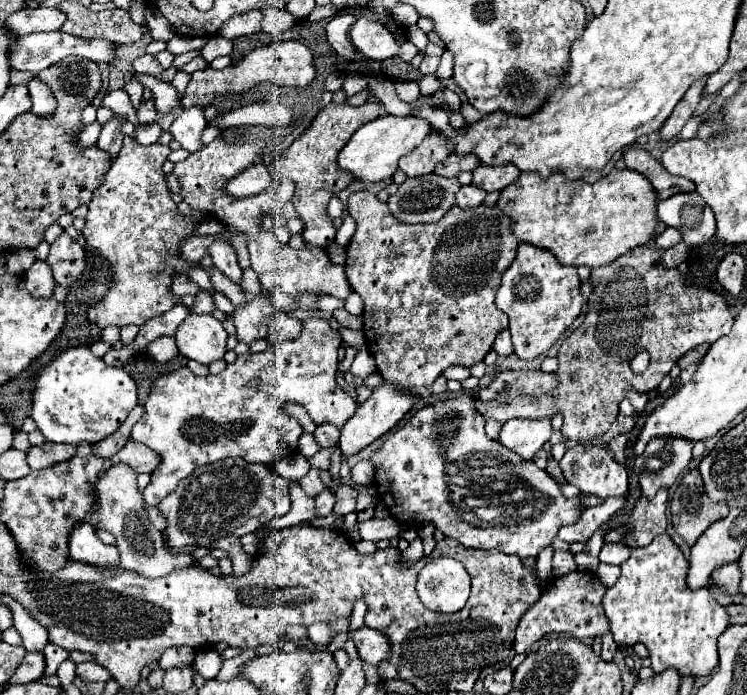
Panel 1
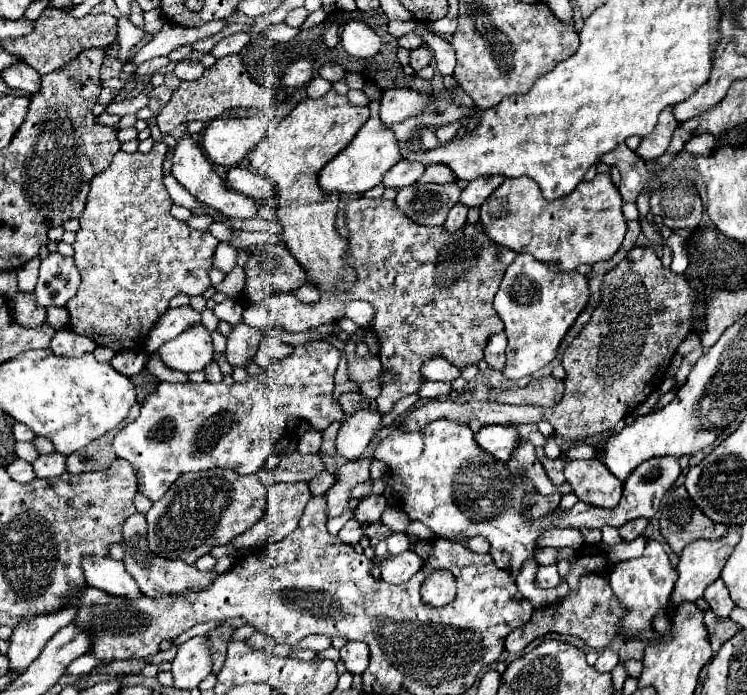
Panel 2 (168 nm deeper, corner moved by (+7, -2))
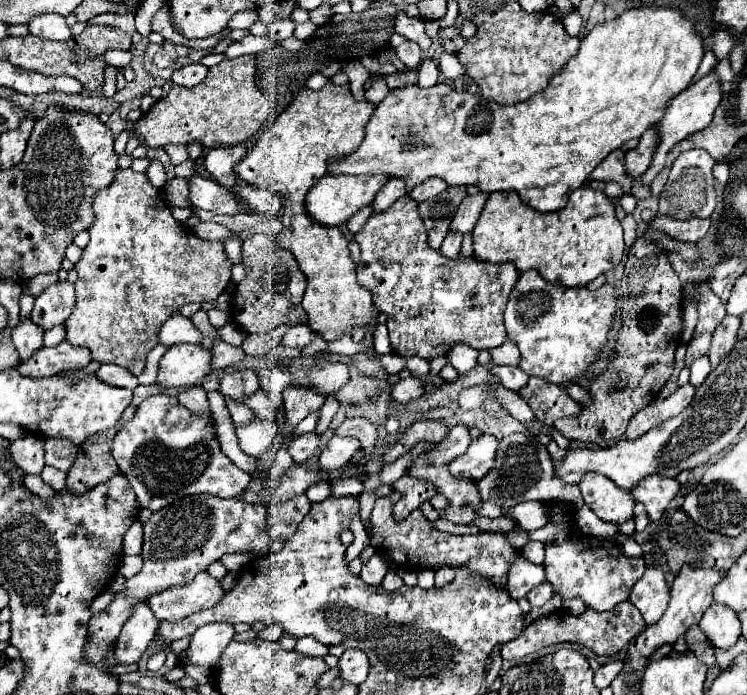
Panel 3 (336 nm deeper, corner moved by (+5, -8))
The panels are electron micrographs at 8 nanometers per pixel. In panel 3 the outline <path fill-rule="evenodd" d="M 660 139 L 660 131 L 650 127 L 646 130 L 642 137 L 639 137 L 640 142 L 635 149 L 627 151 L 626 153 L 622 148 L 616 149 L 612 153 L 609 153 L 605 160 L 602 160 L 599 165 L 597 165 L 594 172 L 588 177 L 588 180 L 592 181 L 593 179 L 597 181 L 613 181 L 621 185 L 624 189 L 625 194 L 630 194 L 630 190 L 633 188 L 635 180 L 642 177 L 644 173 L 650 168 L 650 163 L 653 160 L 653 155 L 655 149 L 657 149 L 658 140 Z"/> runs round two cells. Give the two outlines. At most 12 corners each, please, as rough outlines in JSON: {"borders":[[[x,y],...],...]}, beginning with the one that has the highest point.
{"borders":[[[650,127],[625,153],[626,173],[638,180],[650,168],[660,131]],[[622,148],[609,153],[588,177],[616,182],[630,194],[635,180],[626,173]]]}

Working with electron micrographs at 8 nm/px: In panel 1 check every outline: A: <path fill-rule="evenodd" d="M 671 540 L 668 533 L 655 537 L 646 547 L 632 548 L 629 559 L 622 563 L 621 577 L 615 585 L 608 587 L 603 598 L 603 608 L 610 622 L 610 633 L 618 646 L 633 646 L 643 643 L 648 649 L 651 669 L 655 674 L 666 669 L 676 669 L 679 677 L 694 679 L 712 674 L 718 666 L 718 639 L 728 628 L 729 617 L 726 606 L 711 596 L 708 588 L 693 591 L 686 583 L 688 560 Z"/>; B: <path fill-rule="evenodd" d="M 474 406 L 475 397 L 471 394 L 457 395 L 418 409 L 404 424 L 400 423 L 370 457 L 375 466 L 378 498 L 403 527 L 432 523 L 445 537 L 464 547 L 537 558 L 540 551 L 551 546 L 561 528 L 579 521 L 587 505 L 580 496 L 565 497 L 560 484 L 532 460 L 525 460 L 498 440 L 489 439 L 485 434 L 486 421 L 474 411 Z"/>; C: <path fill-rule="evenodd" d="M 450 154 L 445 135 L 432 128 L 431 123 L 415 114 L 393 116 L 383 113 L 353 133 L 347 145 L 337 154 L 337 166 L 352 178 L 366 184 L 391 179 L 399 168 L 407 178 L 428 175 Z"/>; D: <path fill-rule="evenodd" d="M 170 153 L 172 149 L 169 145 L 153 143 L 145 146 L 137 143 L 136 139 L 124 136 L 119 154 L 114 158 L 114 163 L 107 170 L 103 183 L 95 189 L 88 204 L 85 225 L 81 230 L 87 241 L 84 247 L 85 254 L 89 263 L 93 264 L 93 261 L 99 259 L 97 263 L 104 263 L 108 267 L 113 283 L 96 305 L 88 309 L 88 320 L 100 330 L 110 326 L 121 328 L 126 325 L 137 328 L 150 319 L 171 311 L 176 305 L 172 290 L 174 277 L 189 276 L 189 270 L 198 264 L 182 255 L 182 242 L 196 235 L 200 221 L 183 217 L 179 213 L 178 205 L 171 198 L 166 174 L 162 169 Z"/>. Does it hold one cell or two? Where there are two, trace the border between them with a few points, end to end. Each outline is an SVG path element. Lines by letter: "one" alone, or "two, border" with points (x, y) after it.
A: one
B: one
C: two, border (433, 129), (415, 148), (404, 154), (397, 161), (398, 167)
D: one

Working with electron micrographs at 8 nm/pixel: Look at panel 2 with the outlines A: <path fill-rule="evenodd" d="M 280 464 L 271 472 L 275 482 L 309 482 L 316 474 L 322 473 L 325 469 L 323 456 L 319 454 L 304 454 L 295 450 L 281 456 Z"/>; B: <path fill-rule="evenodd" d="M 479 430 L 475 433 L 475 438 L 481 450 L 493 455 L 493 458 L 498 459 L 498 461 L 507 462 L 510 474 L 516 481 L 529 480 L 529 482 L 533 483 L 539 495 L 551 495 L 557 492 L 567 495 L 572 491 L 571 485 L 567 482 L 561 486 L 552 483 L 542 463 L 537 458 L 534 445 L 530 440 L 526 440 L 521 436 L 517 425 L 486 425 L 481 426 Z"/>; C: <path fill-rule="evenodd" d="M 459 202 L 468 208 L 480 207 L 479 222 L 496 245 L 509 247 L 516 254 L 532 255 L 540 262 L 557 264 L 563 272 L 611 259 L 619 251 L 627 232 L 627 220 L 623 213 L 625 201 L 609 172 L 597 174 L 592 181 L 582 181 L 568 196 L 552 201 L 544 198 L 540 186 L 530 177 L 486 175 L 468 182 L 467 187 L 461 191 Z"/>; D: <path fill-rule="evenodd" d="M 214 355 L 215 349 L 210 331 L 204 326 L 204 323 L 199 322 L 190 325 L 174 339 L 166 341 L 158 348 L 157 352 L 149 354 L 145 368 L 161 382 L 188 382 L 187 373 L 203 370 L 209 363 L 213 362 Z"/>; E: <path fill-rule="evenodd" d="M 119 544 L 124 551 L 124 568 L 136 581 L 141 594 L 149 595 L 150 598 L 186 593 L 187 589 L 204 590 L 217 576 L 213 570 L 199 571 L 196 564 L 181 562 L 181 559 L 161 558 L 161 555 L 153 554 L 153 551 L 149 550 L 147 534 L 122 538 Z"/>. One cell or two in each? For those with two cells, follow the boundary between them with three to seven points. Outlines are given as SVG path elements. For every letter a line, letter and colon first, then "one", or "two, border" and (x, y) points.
A: one
B: two, border (523, 438), (513, 450), (511, 457), (506, 461)
C: two, border (507, 178), (492, 192), (479, 206)
D: two, border (158, 352), (159, 358), (166, 365), (186, 373)
E: one

